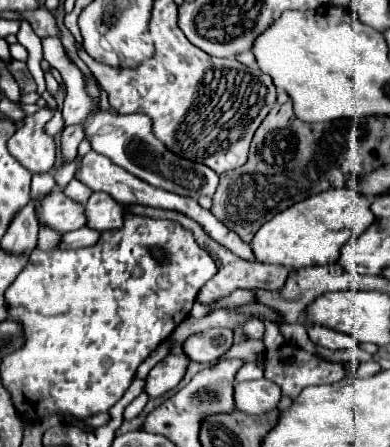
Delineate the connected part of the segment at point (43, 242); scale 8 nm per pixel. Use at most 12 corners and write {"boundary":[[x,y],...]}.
{"boundary":[[39,224],[39,250],[55,250],[61,232]]}

